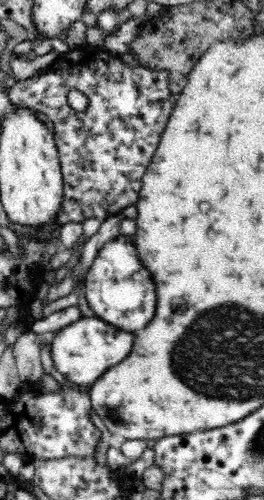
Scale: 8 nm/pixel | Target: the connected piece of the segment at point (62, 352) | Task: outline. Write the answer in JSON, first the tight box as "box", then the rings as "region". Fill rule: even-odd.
{"box":[50,316,135,389],"region":[[[82,316],[77,322],[55,333],[50,355],[56,370],[59,370],[67,380],[87,389],[101,374],[107,372],[108,368],[127,358],[133,344],[135,334],[115,328],[97,316]]]}

